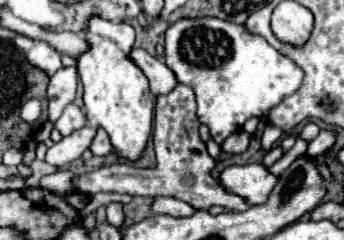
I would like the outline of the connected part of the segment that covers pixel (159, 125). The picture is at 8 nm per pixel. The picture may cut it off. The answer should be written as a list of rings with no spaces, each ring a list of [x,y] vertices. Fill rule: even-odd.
[[[176,84],[172,92],[156,98],[156,112],[154,112],[154,150],[158,158],[156,168],[124,168],[122,164],[110,164],[96,168],[92,172],[80,174],[72,180],[72,188],[80,190],[88,196],[98,192],[118,192],[130,196],[174,196],[192,204],[198,210],[208,210],[210,206],[222,206],[226,210],[246,210],[250,208],[240,196],[228,194],[222,184],[212,178],[210,164],[208,164],[208,150],[206,144],[200,140],[198,134],[200,122],[196,116],[196,100],[192,88],[184,84]]]

